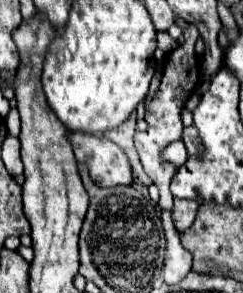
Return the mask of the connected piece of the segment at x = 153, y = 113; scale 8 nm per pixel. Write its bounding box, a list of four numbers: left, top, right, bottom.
[134,25,200,211]

